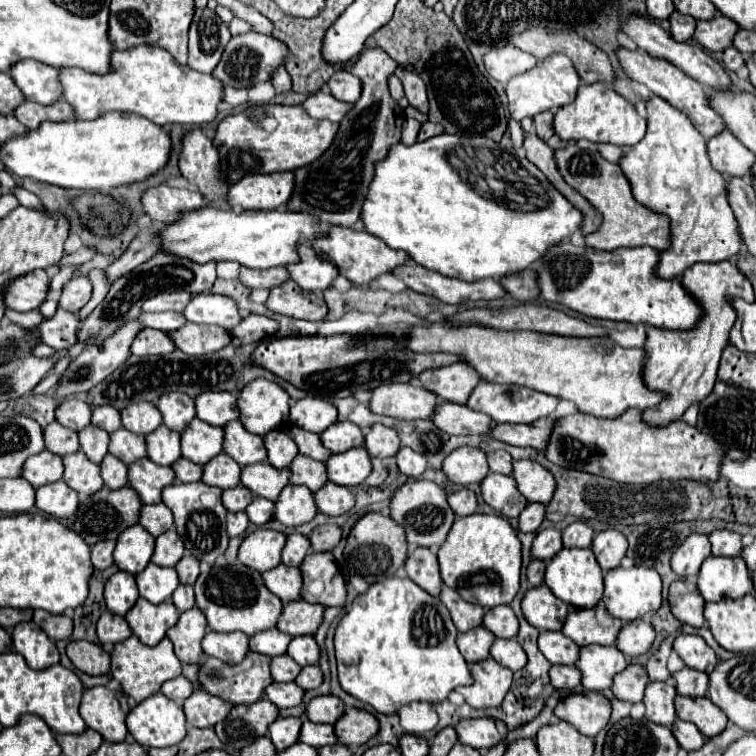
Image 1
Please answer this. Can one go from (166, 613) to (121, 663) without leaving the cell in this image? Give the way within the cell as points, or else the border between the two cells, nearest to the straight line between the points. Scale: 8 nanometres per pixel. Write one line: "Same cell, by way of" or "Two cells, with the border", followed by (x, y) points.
Two cells, with the border (133, 635), (136, 635), (144, 644), (147, 644), (148, 646), (157, 646), (166, 637)

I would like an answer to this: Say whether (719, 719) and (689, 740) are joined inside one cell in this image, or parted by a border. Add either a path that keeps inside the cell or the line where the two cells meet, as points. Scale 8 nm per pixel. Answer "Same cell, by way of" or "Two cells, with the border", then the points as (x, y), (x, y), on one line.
Two cells, with the border (678, 719), (693, 723), (693, 725), (696, 725), (697, 729), (700, 730), (700, 732), (705, 737)

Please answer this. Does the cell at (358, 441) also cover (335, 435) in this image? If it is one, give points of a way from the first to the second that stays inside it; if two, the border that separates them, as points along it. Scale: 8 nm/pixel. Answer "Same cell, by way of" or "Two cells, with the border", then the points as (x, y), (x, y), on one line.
Same cell, by way of (344, 428)

